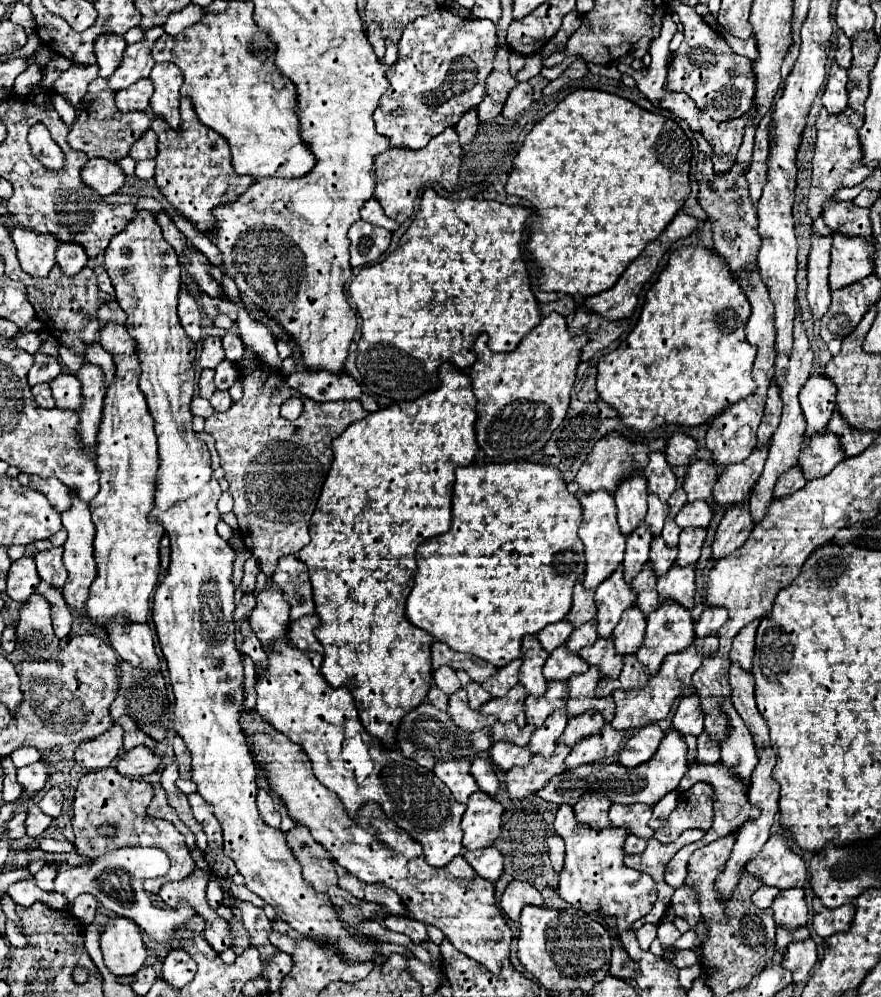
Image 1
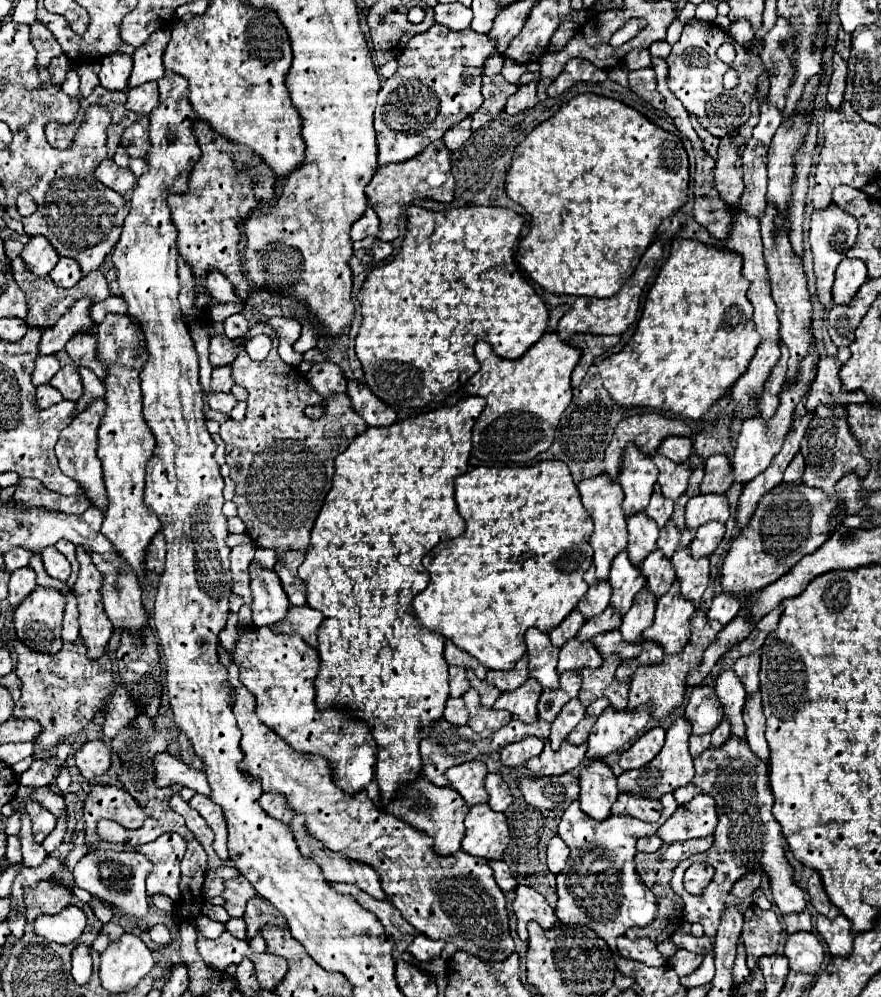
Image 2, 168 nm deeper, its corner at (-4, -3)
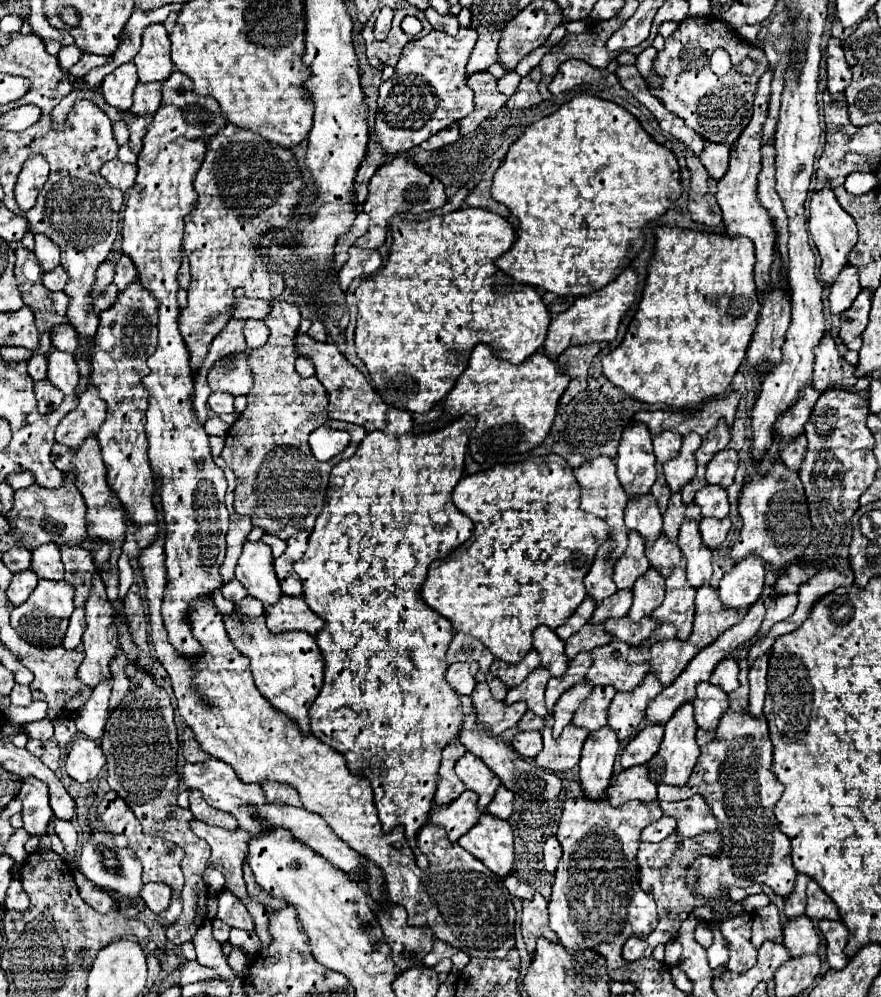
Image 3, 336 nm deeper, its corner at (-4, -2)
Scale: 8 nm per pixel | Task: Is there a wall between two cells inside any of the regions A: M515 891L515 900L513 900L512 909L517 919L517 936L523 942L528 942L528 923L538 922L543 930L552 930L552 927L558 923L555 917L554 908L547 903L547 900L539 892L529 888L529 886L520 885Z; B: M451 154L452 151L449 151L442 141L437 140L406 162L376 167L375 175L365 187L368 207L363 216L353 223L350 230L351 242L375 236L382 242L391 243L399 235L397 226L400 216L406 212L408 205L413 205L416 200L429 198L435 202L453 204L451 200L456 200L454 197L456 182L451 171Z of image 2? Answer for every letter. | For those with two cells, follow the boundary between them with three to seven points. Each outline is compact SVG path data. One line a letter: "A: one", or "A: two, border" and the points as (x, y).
A: one
B: two, border (368, 207), (374, 211), (379, 220), (379, 232), (376, 236)

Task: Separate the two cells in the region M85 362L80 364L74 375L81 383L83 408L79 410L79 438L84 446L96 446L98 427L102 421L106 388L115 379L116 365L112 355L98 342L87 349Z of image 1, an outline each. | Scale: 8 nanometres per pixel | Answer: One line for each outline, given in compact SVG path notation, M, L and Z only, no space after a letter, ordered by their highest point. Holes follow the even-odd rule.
M96 342L87 349L84 359L89 361L89 363L94 363L95 365L98 365L98 367L103 368L105 379L104 387L111 387L111 384L113 384L113 380L115 379L116 371L116 365L112 355L105 351L105 349L101 347L101 344Z
M89 361L83 362L74 375L81 383L83 408L79 410L79 438L84 446L96 446L98 427L102 421L106 387L103 368Z

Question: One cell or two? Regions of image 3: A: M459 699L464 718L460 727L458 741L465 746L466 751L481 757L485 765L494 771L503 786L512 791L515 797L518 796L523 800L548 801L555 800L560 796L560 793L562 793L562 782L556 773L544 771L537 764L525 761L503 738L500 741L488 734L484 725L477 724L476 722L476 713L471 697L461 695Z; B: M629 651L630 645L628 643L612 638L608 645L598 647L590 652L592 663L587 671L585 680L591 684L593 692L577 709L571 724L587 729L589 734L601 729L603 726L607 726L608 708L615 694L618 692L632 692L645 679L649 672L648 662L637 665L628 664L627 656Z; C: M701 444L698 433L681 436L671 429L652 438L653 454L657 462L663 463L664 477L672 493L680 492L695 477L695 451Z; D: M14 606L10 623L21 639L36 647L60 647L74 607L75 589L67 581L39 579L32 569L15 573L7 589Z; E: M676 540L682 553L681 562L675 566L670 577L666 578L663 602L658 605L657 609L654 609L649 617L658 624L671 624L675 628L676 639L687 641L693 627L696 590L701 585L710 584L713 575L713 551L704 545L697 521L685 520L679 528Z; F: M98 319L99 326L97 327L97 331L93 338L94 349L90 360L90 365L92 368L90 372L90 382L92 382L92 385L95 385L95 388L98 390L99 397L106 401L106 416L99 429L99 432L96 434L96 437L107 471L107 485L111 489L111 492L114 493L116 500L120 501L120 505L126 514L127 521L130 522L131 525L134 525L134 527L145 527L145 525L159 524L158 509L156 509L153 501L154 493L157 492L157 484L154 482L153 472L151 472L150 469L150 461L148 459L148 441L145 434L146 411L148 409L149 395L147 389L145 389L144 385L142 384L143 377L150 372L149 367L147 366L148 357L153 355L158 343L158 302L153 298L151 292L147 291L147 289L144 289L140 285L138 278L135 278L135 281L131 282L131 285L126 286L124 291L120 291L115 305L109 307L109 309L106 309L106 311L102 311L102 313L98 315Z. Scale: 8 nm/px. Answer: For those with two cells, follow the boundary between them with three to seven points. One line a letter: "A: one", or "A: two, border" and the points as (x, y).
A: one
B: two, border (593, 688), (599, 684), (610, 684), (618, 691)
C: two, border (683, 436), (678, 454), (663, 463)
D: two, border (39, 579), (26, 599), (14, 606)
E: two, border (682, 558), (685, 559), (686, 580), (696, 589)
F: one

